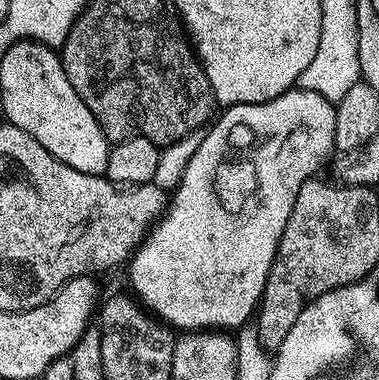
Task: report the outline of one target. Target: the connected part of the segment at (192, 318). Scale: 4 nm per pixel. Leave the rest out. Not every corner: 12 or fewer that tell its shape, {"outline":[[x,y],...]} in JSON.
{"outline":[[294,86],[208,125],[129,280],[177,330],[258,311],[335,149]]}

